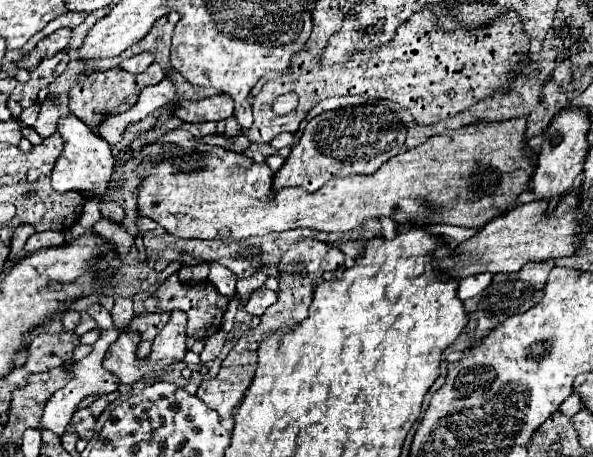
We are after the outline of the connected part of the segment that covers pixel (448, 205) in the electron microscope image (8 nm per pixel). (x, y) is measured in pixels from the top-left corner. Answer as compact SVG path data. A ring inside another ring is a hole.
M508 119L488 125L466 125L456 131L444 131L430 137L426 143L408 149L394 159L386 161L374 175L352 175L346 179L334 179L326 187L314 193L302 189L284 189L272 195L272 169L266 163L256 163L242 153L234 153L222 147L206 145L192 137L190 131L172 129L140 151L140 165L136 173L142 183L136 189L138 211L144 217L160 223L170 235L180 239L246 239L252 235L266 235L270 231L288 231L296 227L308 227L316 231L350 231L360 227L366 219L390 217L398 225L460 225L482 227L490 219L498 217L506 209L514 207L516 197L528 189L528 179L534 169L528 161L530 151L524 141L526 119Z

